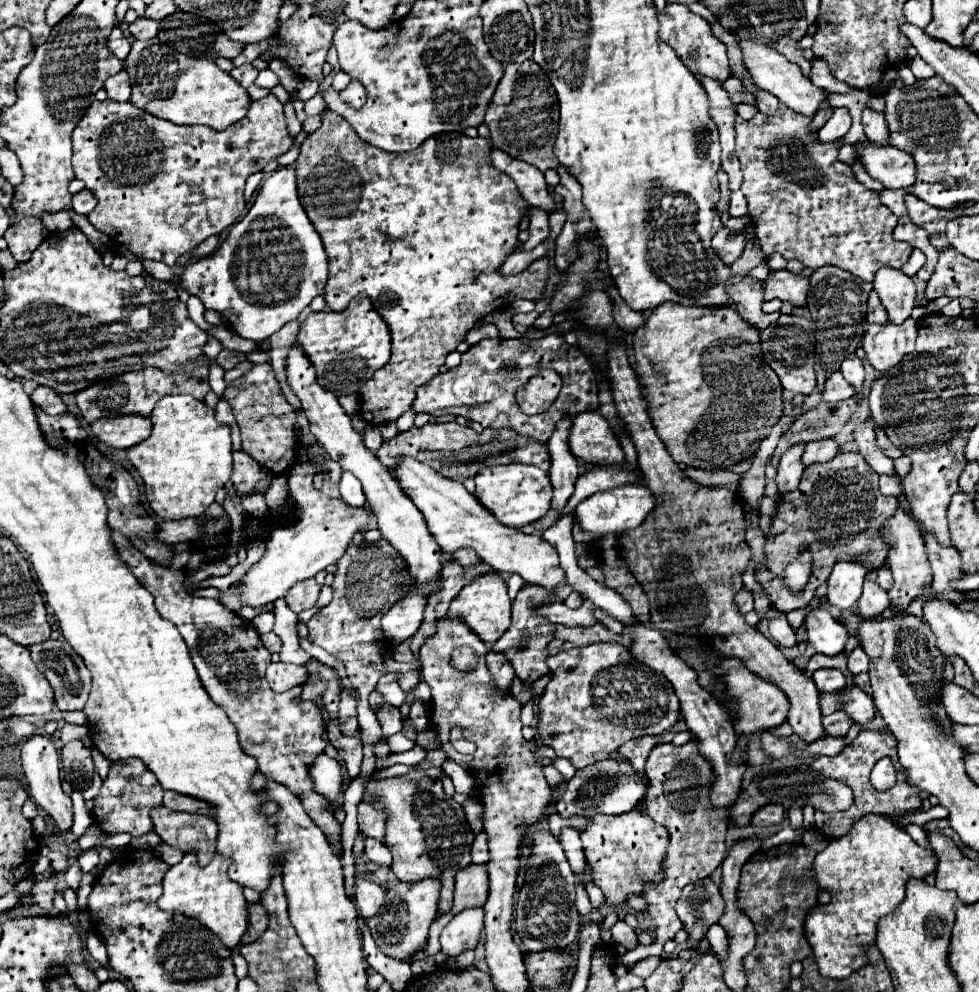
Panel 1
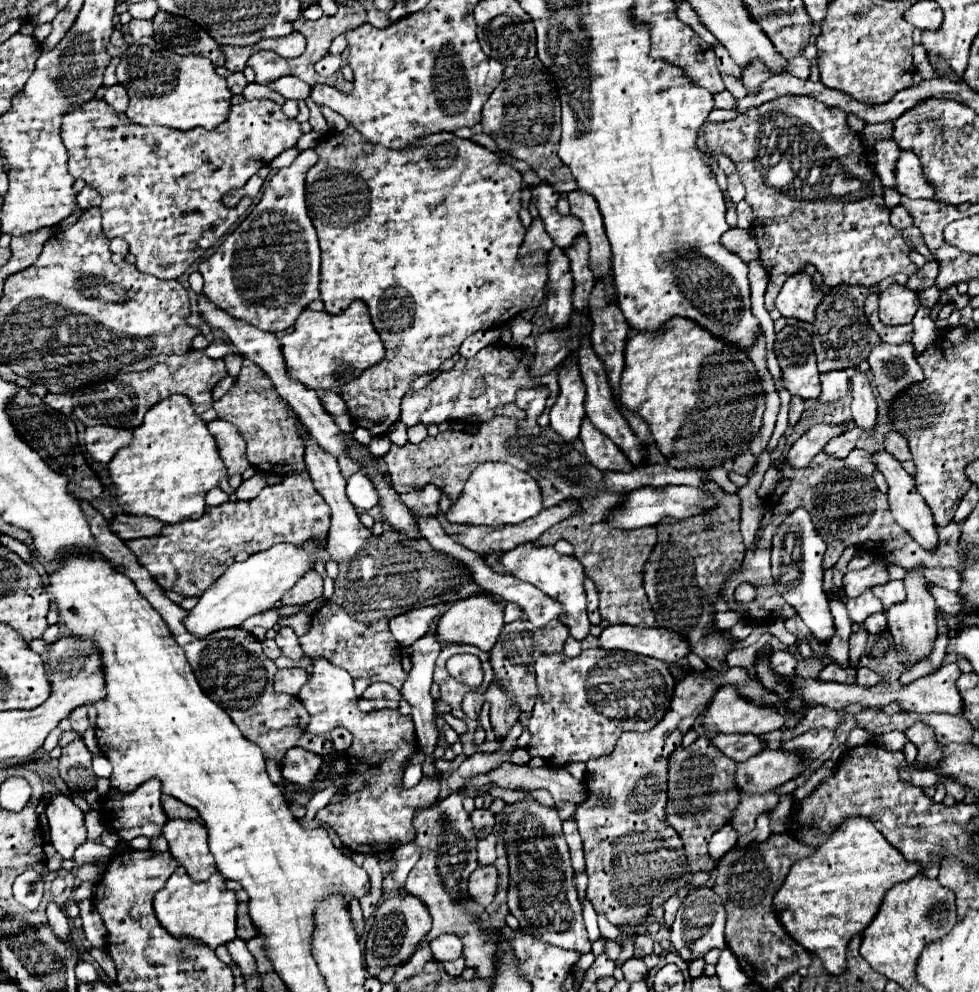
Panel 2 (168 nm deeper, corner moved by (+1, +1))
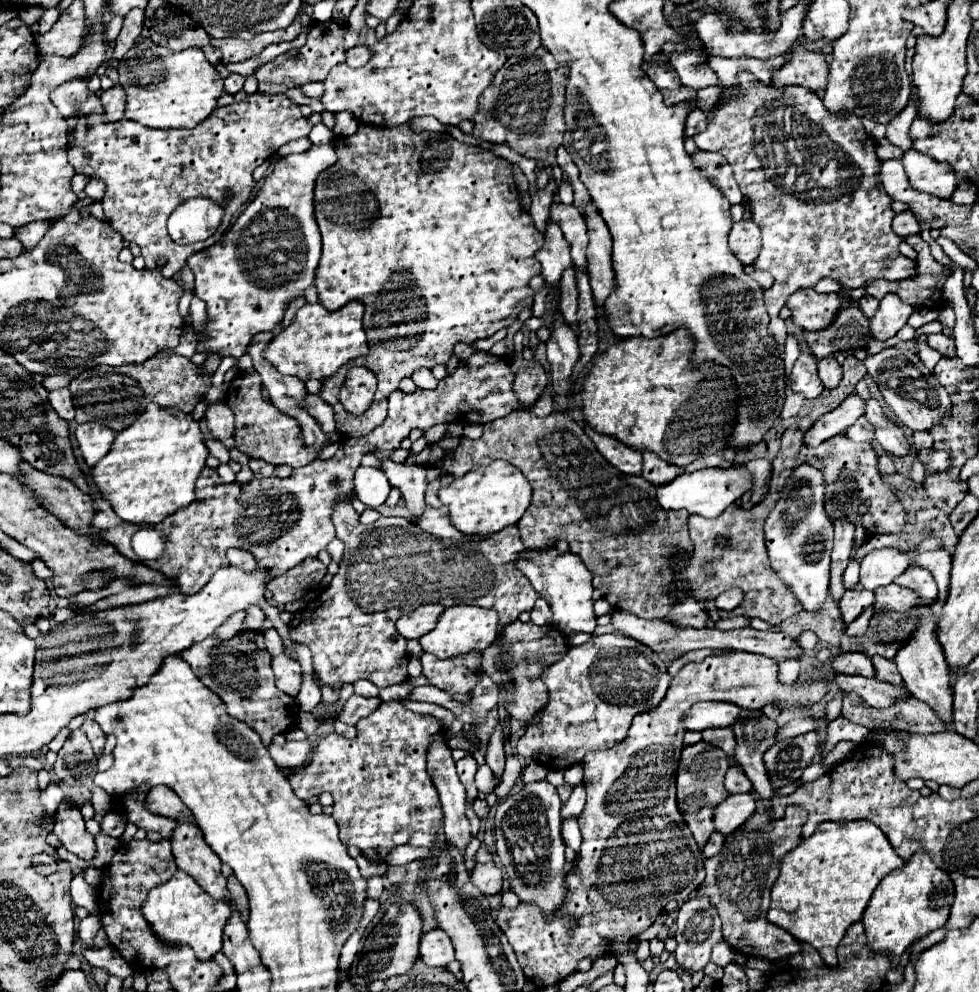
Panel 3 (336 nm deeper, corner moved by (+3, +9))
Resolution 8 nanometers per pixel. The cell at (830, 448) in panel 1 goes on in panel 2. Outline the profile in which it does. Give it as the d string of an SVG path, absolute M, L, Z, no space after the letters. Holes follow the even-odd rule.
M849 428L849 432L843 432L843 434L835 436L833 440L829 440L825 444L823 452L829 456L835 456L835 458L845 458L855 448L855 442L861 436L861 432L863 432L861 428Z

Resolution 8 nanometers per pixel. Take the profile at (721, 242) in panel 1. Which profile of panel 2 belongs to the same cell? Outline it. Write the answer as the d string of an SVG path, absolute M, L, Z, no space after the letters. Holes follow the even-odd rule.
M729 228L721 236L721 244L735 252L743 262L751 262L759 256L759 248L755 242L755 236L751 230L741 230L741 228Z

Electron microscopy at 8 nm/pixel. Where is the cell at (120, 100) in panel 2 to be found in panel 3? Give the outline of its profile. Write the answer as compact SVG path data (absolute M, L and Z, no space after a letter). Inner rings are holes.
M113 86L103 92L103 110L105 110L105 120L117 122L123 120L123 108L125 108L125 92L121 86Z

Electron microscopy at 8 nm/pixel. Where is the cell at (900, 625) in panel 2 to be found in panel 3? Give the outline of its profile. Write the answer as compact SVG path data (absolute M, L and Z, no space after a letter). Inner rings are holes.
M927 606L915 608L921 616L917 622L915 636L901 646L901 652L895 656L895 664L899 668L899 674L903 676L905 688L909 688L909 694L917 700L929 704L933 710L937 710L937 716L945 720L949 726L953 722L953 686L951 686L951 672L947 666L947 660L943 656L943 650L935 636L935 616L933 610Z

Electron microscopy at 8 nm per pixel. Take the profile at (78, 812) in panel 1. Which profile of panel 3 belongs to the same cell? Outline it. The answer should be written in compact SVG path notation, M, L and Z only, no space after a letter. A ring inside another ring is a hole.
M83 872L77 874L71 882L71 898L75 902L75 906L85 906L89 908L93 914L97 914L97 904L95 904L95 890L93 886L89 886L83 880Z

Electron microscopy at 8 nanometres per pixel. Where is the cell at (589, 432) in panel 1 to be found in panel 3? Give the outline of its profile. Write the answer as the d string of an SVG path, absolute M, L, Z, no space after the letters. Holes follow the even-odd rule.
M585 426L585 432L587 432L589 438L595 442L597 450L599 450L617 470L627 472L627 474L633 474L633 476L641 476L641 468L643 468L643 456L641 456L641 452L631 450L629 446L621 444L619 440L615 440L615 438L611 438L611 436L593 432L593 428L589 428L589 426Z

